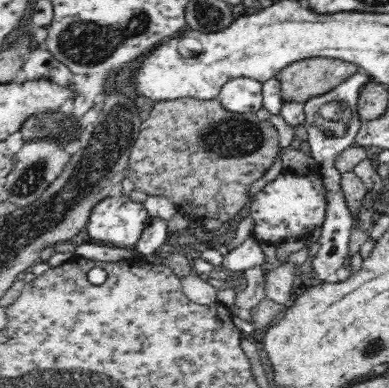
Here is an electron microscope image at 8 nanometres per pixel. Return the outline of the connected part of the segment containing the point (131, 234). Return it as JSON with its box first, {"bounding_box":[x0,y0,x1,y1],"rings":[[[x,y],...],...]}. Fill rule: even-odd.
{"bounding_box":[86,196,150,248],"rings":[[[107,196],[93,207],[86,224],[87,233],[91,239],[133,248],[150,218],[144,204],[132,201],[129,196]]]}

